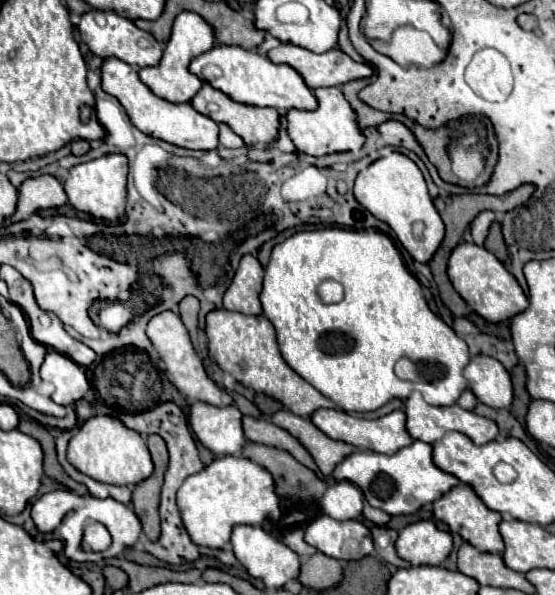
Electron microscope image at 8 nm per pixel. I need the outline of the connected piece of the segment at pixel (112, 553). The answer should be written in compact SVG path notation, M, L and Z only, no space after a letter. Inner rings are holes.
M52 491L52 493L42 495L32 505L32 519L34 519L34 525L36 525L36 529L40 533L50 533L54 539L60 539L64 543L64 555L70 561L78 561L78 563L118 557L124 551L124 547L136 543L136 539L138 539L138 535L142 531L138 517L134 515L134 511L128 505L118 503L114 499L96 499L92 495L76 495L72 491ZM90 521L102 523L112 535L112 545L106 551L102 551L102 553L84 551L82 545L80 545L84 525L90 523Z

